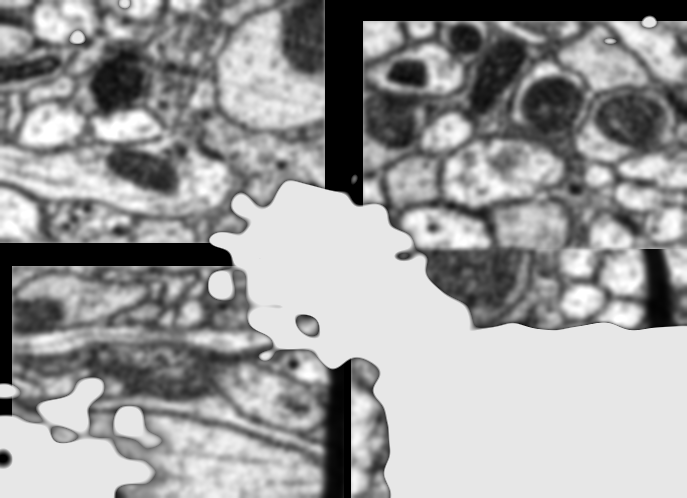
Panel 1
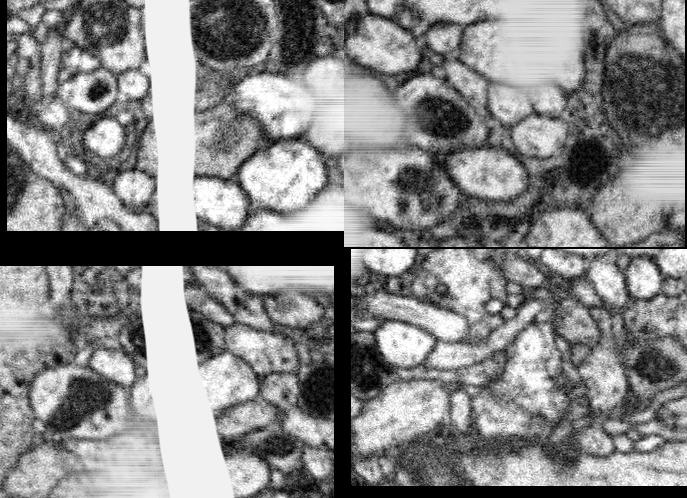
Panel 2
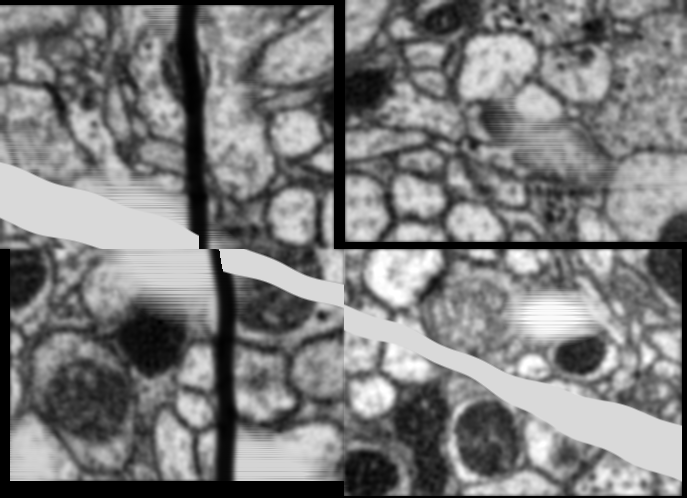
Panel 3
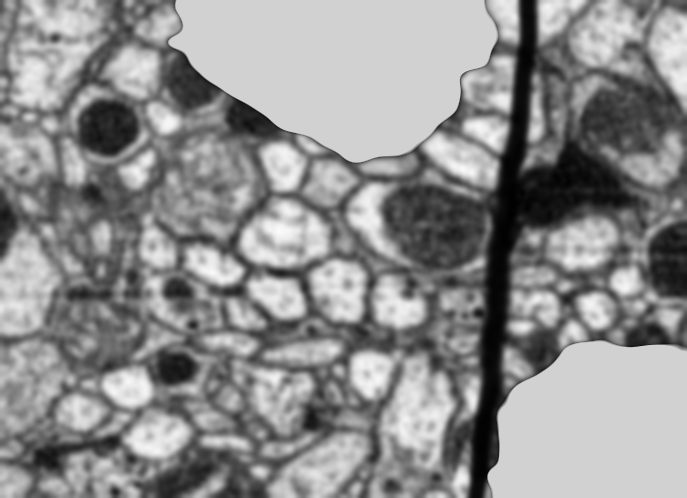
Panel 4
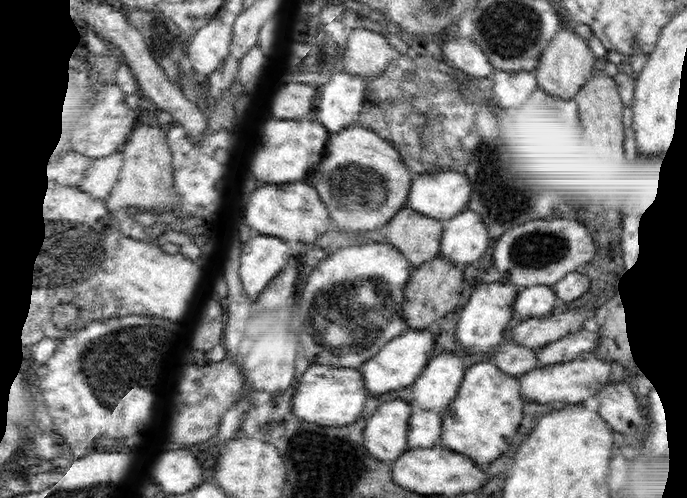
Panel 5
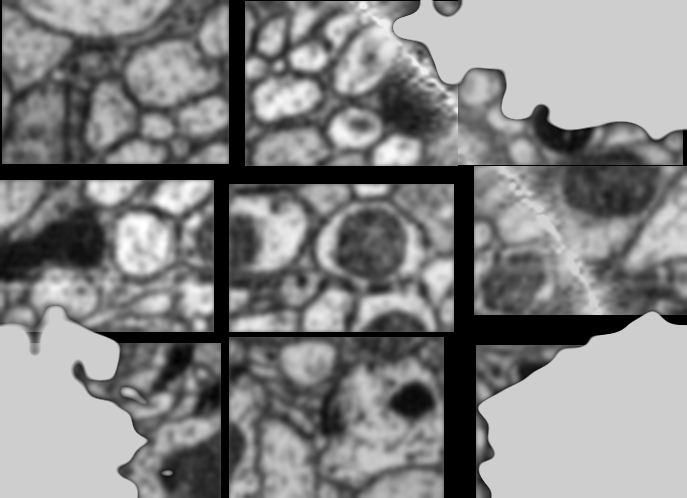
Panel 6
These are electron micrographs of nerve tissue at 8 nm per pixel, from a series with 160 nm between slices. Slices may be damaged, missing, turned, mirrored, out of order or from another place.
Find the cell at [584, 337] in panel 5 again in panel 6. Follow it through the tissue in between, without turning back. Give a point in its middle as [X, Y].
[270, 41]

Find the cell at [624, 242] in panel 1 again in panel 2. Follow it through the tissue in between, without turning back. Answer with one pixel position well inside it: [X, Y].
[106, 137]

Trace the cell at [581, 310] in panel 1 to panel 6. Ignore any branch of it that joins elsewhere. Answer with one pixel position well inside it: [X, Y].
[158, 126]

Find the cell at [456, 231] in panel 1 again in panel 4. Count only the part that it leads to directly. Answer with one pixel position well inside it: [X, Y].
[288, 235]

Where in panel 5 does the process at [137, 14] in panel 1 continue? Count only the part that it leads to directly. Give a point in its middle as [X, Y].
[337, 104]

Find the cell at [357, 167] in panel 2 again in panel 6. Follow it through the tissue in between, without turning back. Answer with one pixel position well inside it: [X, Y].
[259, 233]

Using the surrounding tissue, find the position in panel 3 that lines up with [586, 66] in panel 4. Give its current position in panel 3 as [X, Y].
[114, 464]

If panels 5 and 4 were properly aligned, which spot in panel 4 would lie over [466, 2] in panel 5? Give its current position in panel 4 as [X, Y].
[95, 175]

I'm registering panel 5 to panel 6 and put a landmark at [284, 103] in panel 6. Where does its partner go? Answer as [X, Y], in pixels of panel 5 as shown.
[465, 323]

